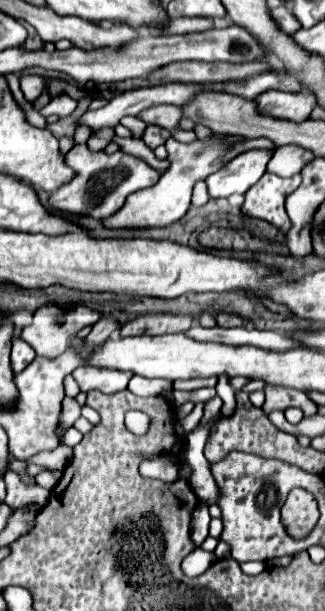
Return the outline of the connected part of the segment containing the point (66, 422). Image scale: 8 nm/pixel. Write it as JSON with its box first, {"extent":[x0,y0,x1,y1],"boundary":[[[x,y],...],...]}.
{"extent":[56,398,80,444],"boundary":[[[64,398],[62,402],[62,412],[60,412],[60,422],[58,422],[58,428],[56,428],[56,434],[58,434],[58,440],[60,444],[64,444],[64,432],[74,424],[74,420],[80,418],[80,404],[74,400],[74,398]]]}

